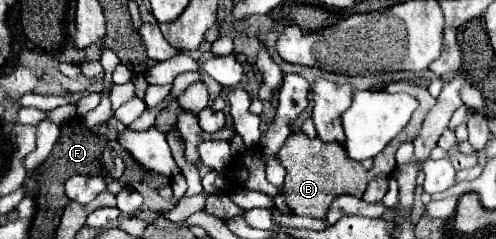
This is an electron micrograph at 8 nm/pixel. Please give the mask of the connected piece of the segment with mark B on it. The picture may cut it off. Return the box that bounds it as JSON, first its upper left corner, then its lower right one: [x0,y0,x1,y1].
[279,81,435,217]

